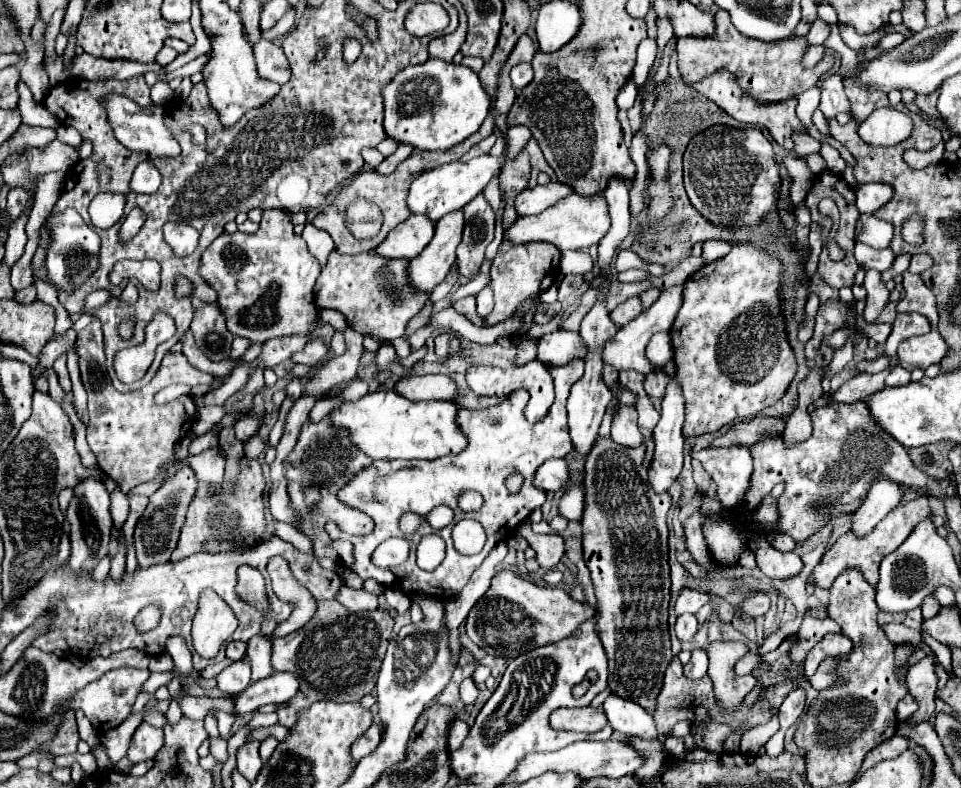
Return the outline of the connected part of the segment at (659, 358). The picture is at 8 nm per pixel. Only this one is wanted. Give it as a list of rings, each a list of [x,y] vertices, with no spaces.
[[[656,333],[646,347],[646,357],[650,363],[660,369],[670,357],[672,357],[672,345],[670,345],[670,335],[668,333]]]

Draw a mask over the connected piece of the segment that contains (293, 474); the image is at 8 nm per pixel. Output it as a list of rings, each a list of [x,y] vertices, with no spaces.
[[[328,415],[318,423],[310,419],[304,423],[296,445],[288,455],[288,465],[284,467],[288,473],[288,495],[292,509],[300,513],[302,533],[312,539],[314,553],[316,547],[320,547],[328,539],[328,521],[336,523],[348,535],[364,536],[373,531],[374,523],[368,515],[360,513],[360,509],[348,509],[348,505],[338,499],[338,491],[352,479],[352,473],[358,473],[368,465],[372,465],[372,461],[368,461],[368,455],[360,453],[360,449],[356,449],[356,445],[348,441],[348,433],[336,433],[336,429],[328,425]]]

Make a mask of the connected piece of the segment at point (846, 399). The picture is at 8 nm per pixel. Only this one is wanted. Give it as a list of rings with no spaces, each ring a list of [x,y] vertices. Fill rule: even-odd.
[[[884,369],[884,371],[876,373],[876,375],[856,375],[856,377],[852,377],[838,391],[832,393],[832,401],[852,405],[852,403],[856,403],[860,399],[872,397],[872,393],[876,393],[876,391],[886,387],[884,381],[886,381],[890,371],[892,369]]]

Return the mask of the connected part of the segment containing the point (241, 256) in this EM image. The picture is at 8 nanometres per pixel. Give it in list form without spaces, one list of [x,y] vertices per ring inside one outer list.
[[[264,211],[260,229],[252,235],[236,231],[232,235],[222,233],[220,237],[216,237],[200,259],[200,275],[204,275],[206,283],[218,293],[218,303],[222,313],[226,315],[228,331],[248,339],[252,345],[264,343],[278,335],[306,333],[310,321],[316,317],[314,283],[320,275],[318,261],[308,251],[306,241],[292,231],[292,223],[288,221],[288,213],[284,211]]]

